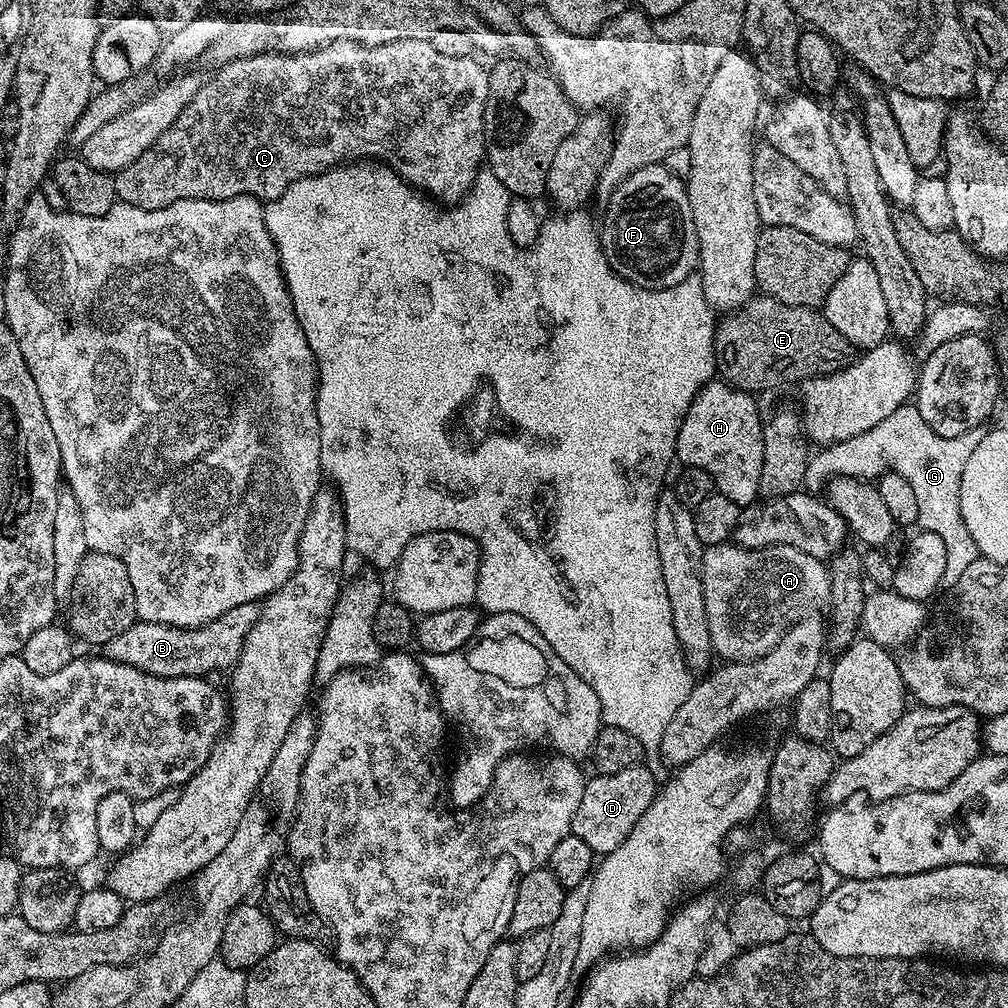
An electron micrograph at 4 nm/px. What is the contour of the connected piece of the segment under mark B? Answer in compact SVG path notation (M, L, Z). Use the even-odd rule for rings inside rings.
M246 602L246 606L234 606L234 610L226 610L222 618L214 618L212 622L206 622L197 628L179 628L178 626L166 626L137 619L130 626L130 630L122 630L118 638L114 638L106 645L107 659L117 660L126 666L134 666L146 674L154 674L162 678L182 678L183 676L207 677L212 671L231 670L236 667L238 658L242 654L242 646L246 634L258 622L261 605L257 602Z

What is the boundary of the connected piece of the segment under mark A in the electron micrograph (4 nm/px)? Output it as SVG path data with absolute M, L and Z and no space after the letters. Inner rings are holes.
M735 542L709 544L704 549L701 570L705 591L706 617L709 623L713 653L724 662L742 664L745 660L762 658L784 633L815 604L832 595L829 565L823 559L811 557L794 546L774 545L764 549L742 549Z

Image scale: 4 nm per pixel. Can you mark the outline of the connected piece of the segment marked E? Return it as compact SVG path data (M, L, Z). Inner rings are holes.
M757 294L723 317L716 326L716 370L719 379L744 392L772 392L783 384L799 385L821 374L841 371L853 359L854 349L825 318L823 311L806 306L786 306L772 296Z

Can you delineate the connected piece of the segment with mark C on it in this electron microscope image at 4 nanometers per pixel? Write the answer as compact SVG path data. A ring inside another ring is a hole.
M403 40L402 42L386 42L386 46L367 48L365 44L346 42L330 42L312 52L263 52L260 56L251 56L242 60L227 61L219 69L213 80L205 79L200 85L198 94L178 114L174 126L138 158L138 162L130 162L130 166L115 173L116 198L121 204L138 206L142 210L158 210L170 206L179 200L225 200L239 196L253 196L255 200L267 202L276 200L294 182L307 176L317 176L338 168L349 162L379 162L393 168L413 188L427 194L433 201L444 206L459 204L468 195L476 175L482 170L486 160L484 150L484 107L488 97L489 69L483 68L472 56L449 58L438 54L427 40Z

